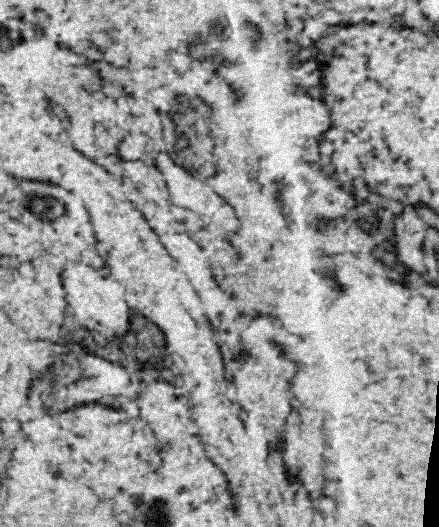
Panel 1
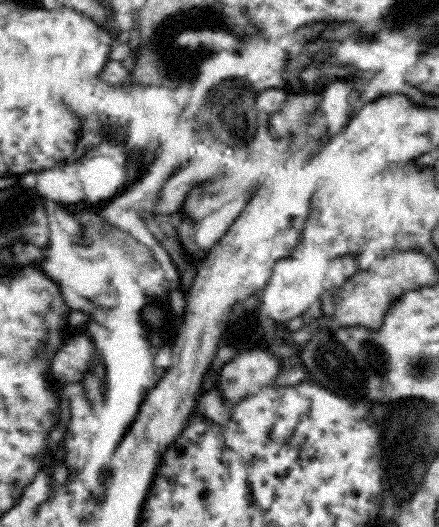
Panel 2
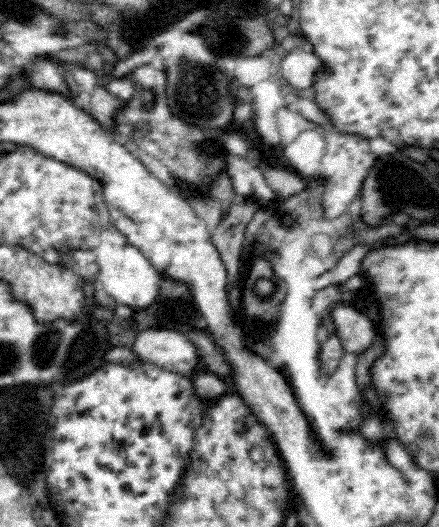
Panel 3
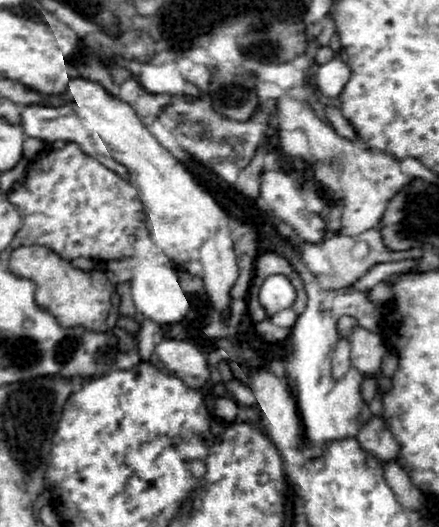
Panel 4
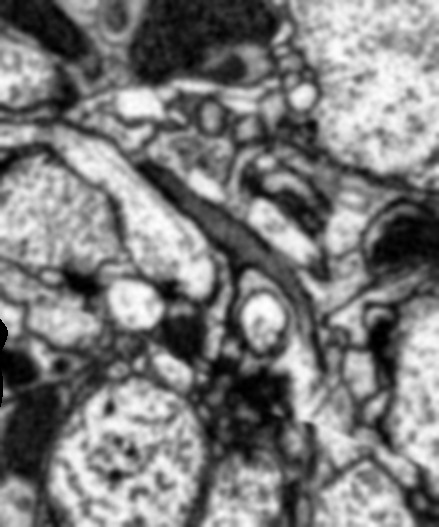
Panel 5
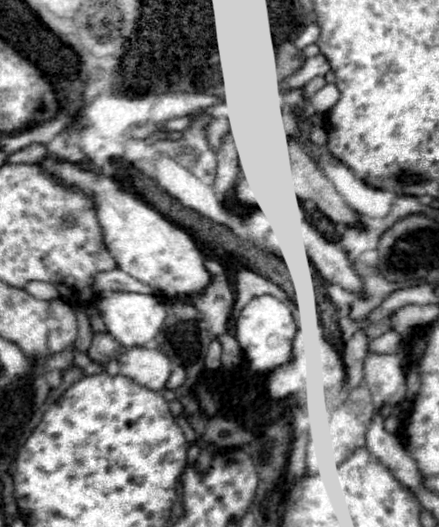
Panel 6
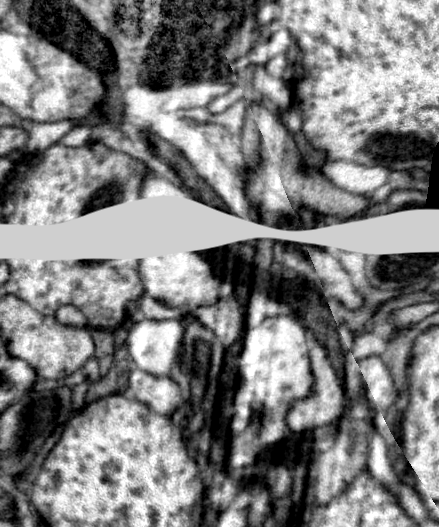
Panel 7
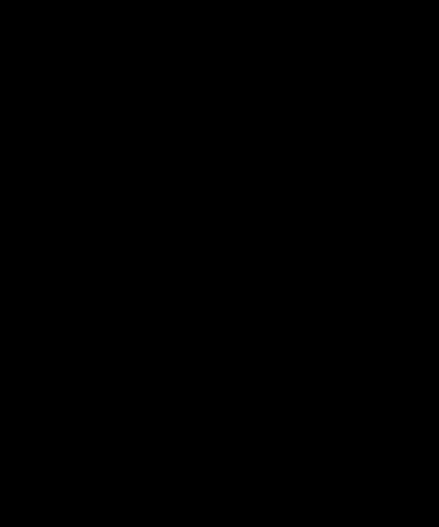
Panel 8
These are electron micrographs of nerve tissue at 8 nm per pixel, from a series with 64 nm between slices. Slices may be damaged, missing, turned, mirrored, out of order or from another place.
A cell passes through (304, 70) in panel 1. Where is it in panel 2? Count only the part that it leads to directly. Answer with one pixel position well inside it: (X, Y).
(112, 72)

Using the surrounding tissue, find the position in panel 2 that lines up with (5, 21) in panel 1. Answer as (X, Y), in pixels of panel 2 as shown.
(418, 11)

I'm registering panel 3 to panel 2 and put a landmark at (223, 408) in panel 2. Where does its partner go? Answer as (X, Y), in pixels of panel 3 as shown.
(202, 385)

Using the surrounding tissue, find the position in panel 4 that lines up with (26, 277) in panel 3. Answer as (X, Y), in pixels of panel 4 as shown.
(56, 276)

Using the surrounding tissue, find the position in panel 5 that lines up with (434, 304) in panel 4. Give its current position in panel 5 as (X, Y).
(421, 317)

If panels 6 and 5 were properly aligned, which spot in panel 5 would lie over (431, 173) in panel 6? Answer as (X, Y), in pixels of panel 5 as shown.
(417, 170)

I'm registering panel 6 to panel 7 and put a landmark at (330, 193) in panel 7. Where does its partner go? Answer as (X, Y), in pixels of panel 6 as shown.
(342, 212)

